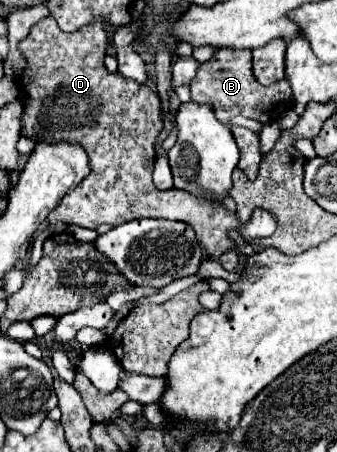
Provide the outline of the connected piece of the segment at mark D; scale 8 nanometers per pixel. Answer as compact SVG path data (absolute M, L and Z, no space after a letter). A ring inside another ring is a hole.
M47 16L39 20L29 36L19 42L19 50L27 58L27 68L23 70L21 78L17 80L17 86L27 92L29 100L23 112L23 134L31 134L35 142L55 142L55 140L79 140L81 146L87 148L89 154L89 166L91 174L75 188L71 190L61 204L47 216L49 222L63 222L63 224L75 224L83 228L97 228L101 224L119 226L129 220L137 218L165 218L165 220L181 220L185 224L191 224L195 230L195 236L207 256L211 260L219 260L221 254L235 250L239 252L237 244L231 240L229 232L237 230L243 240L249 244L253 238L259 236L271 236L277 228L277 220L263 208L255 208L251 214L251 220L243 224L237 216L237 212L227 210L221 202L211 198L201 198L195 194L189 194L179 188L169 190L157 190L151 180L153 172L153 160L155 160L155 138L163 130L163 114L161 114L161 102L159 96L149 86L139 86L133 80L127 80L119 74L107 72L103 58L107 48L107 36L109 22L103 18L95 18L91 24L75 30L75 32L63 32L59 24L55 24L53 16Z

